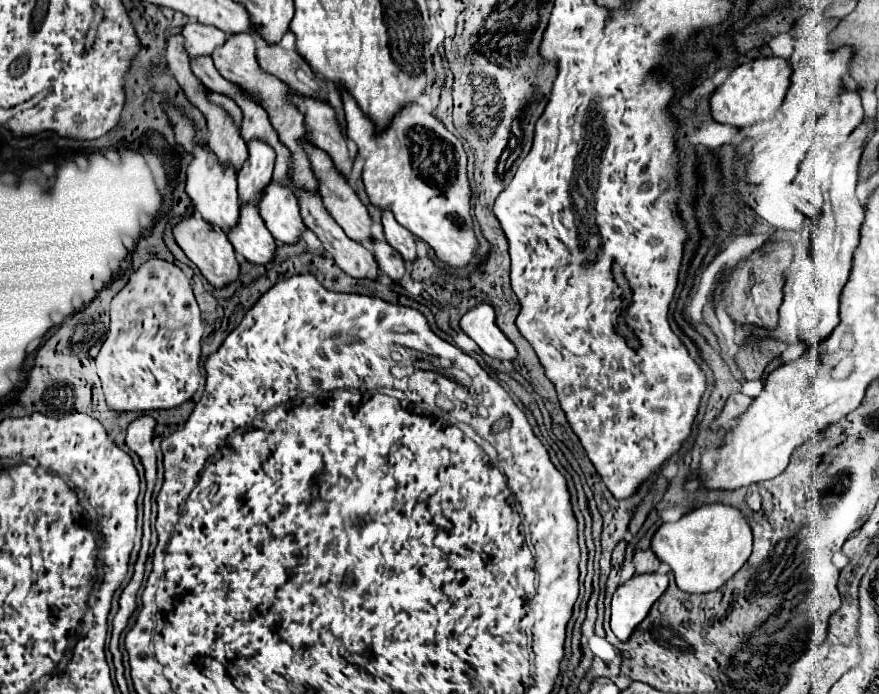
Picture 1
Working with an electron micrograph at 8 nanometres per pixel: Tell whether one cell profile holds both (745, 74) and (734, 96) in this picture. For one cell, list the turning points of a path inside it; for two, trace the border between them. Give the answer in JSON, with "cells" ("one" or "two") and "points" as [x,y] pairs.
{"cells":"one","points":[[743,84]]}

